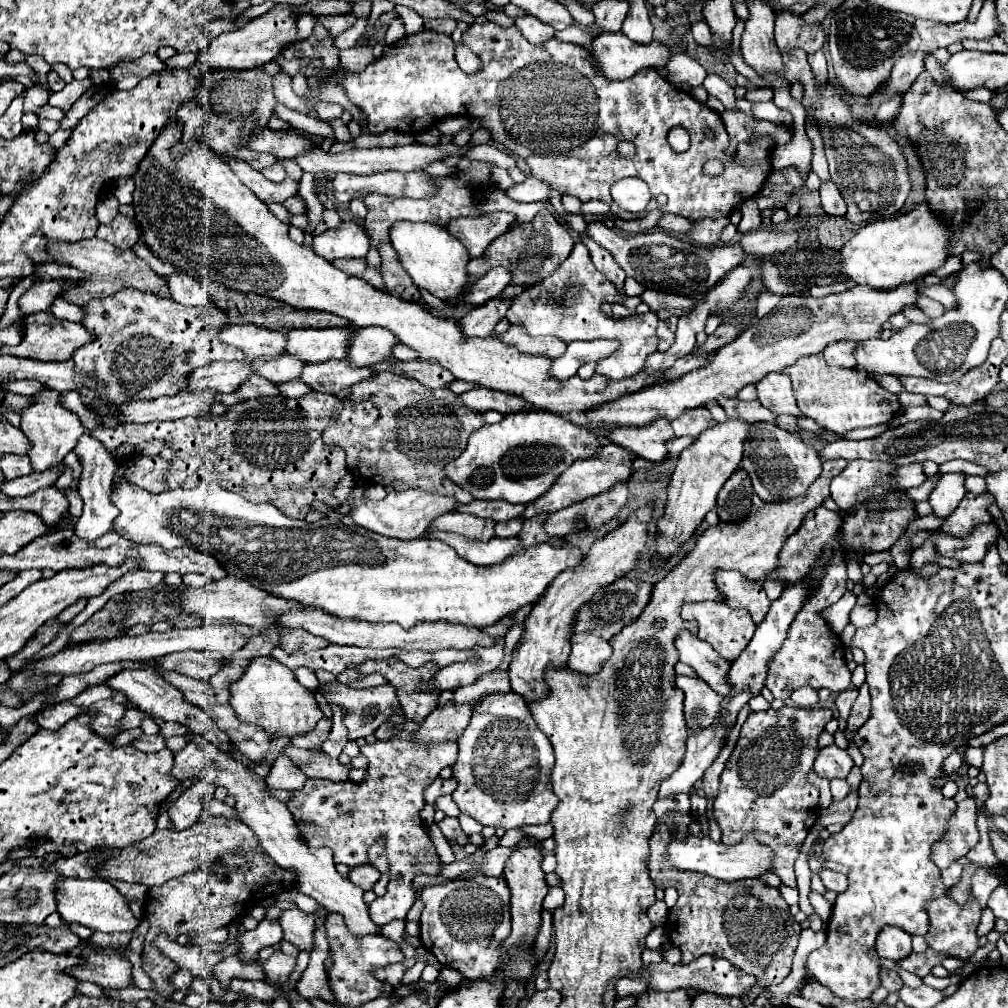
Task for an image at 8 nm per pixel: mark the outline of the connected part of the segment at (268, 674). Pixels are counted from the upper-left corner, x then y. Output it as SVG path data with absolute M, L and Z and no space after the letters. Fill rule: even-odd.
M262 657L252 659L246 673L232 683L230 705L234 707L236 717L240 721L262 727L264 731L268 731L272 739L276 737L292 739L296 735L306 735L324 717L314 699L314 693L296 681L292 669L288 669L276 659L262 659Z

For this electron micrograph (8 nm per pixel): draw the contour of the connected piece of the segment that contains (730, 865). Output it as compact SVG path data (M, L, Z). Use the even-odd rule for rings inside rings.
M754 833L744 835L744 841L736 845L724 845L722 841L716 843L710 837L694 837L690 835L686 841L672 841L668 845L668 859L674 867L684 869L684 871L698 871L712 875L722 881L738 881L738 879L748 879L748 877L762 877L772 873L772 849L766 845L760 845L754 837Z

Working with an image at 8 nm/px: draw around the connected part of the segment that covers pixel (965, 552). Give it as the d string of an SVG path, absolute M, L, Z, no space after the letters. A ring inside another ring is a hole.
M994 521L988 525L976 525L976 529L968 533L968 537L952 537L940 531L918 531L908 547L908 557L912 557L912 549L916 549L916 545L924 545L924 541L932 537L932 543L936 545L936 551L940 555L954 557L958 561L976 563L984 559L984 553L988 553L988 545L998 543L998 535L1000 529Z

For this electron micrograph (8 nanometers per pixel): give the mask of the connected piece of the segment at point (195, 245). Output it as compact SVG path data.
M170 121L152 147L148 149L146 157L140 161L138 171L134 173L134 211L136 221L142 229L142 239L154 255L162 261L172 263L174 267L190 273L190 275L204 275L212 281L220 281L228 289L244 291L244 293L256 293L266 295L272 299L278 299L282 303L292 305L294 309L318 309L328 311L334 315L340 315L348 319L354 327L384 327L392 331L402 345L412 347L420 353L420 359L434 359L444 369L448 369L456 379L472 381L488 389L504 391L510 395L524 397L532 407L548 409L550 413L558 413L566 417L570 423L576 423L580 427L588 427L588 421L584 421L584 409L596 409L596 405L604 405L608 401L616 401L616 397L622 397L624 393L636 393L636 389L644 389L646 385L662 385L666 379L660 377L660 381L644 381L644 371L636 373L636 377L630 377L628 381L608 381L608 377L594 375L588 381L582 381L578 375L570 377L568 381L552 381L548 377L548 369L552 365L552 359L548 357L532 357L528 353L518 353L518 349L512 349L512 345L504 345L500 337L464 337L460 333L460 325L456 319L450 317L438 317L432 315L426 305L404 301L400 297L394 297L386 291L380 291L372 285L368 285L360 277L350 277L336 269L330 261L324 261L322 257L316 257L310 247L298 245L288 237L288 225L282 223L278 217L274 217L266 203L262 203L228 167L224 159L220 159L204 141L200 145L192 145L192 149L176 161L172 157L172 145L180 141L180 121Z

